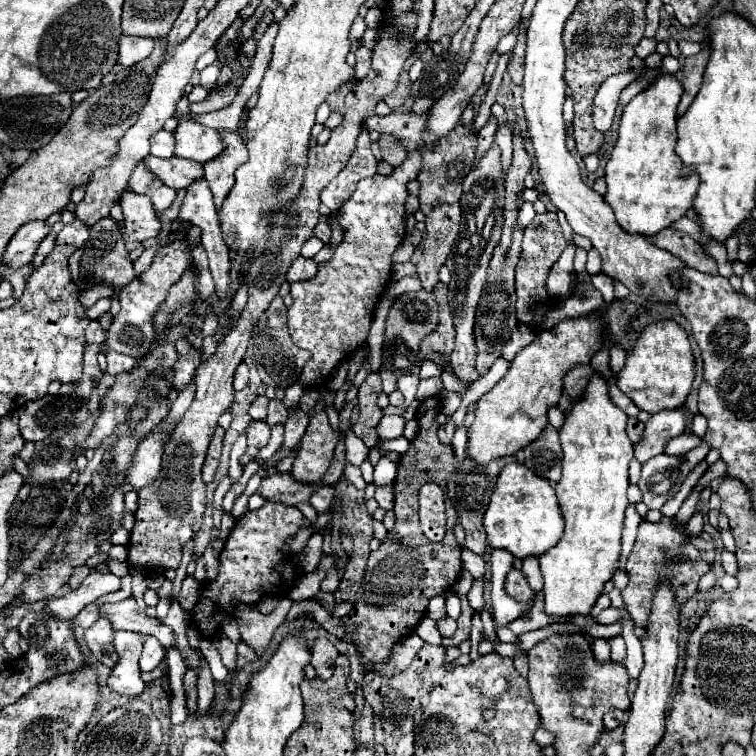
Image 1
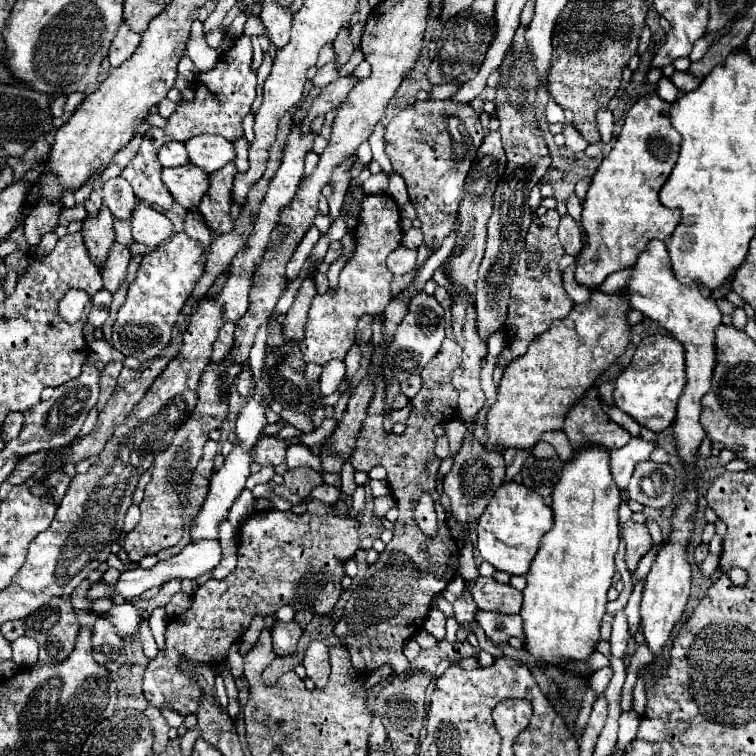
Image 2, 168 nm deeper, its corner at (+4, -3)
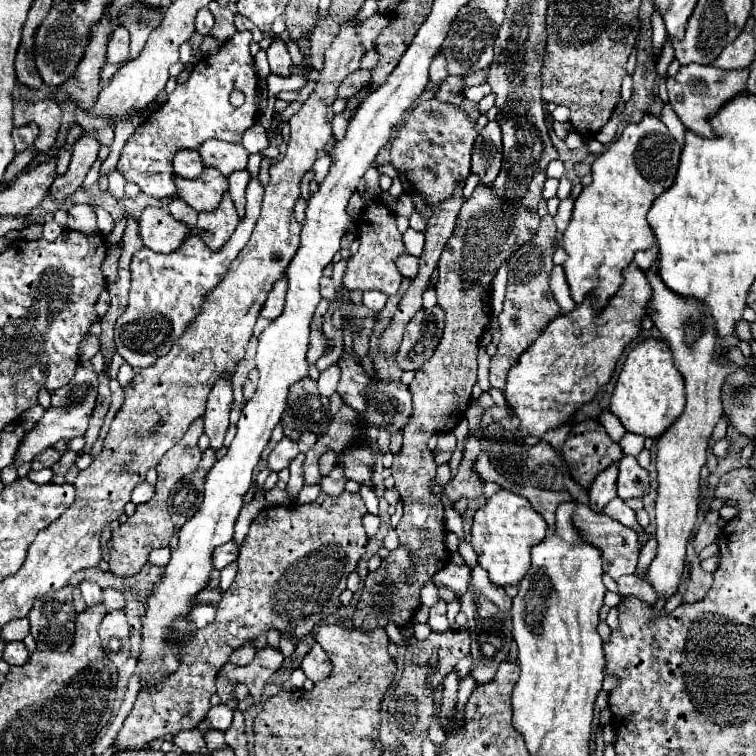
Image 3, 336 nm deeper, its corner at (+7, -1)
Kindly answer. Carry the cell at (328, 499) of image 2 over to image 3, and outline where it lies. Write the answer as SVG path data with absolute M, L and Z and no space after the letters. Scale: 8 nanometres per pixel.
M334 468L326 478L322 478L320 486L322 486L322 492L326 492L328 496L340 496L340 492L344 490L344 484L346 484L346 476L344 476L344 470L342 468Z

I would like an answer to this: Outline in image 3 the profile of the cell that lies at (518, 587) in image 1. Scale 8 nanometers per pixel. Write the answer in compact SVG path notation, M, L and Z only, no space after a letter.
M448 562L444 570L436 572L436 576L432 576L434 584L444 584L448 588L454 590L454 594L462 596L468 590L468 582L470 582L470 568L466 564L458 566L454 562Z

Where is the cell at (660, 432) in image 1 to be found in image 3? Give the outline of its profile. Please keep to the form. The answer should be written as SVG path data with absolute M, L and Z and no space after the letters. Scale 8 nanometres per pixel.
M612 464L610 468L606 468L604 472L600 472L600 476L596 476L596 480L590 486L590 508L594 512L602 512L602 508L616 498L616 476L618 476L618 464Z

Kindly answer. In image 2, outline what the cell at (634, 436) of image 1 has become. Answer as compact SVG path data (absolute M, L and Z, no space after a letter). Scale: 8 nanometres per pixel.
M583 396L571 406L563 424L563 432L573 448L583 444L599 444L603 448L615 450L623 448L631 440L631 434L615 424L603 412L601 404L593 402L589 396Z

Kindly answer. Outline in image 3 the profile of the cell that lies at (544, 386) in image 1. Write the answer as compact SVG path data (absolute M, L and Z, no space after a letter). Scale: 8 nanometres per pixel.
M634 262L622 272L622 276L622 288L602 312L596 312L590 300L586 300L570 314L558 316L508 372L504 396L512 414L520 420L520 432L524 436L532 434L540 438L548 430L568 422L568 418L580 406L588 404L600 386L610 380L622 350L640 334L640 322L646 316L652 286L648 284L644 270Z

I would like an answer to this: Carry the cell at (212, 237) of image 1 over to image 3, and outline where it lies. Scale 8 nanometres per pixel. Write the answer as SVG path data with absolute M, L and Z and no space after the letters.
M220 378L212 392L208 394L208 404L206 404L206 414L204 414L204 434L210 438L210 448L216 452L222 448L226 430L230 426L228 412L232 404L232 386L228 380Z

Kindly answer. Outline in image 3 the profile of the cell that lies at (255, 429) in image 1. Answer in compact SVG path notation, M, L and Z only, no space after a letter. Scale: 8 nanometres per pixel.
M282 438L282 440L278 442L278 446L272 450L272 454L270 454L270 458L268 458L268 466L270 466L274 472L278 472L278 470L282 470L282 468L288 468L290 462L292 462L296 456L298 456L298 446L296 446L296 442L292 442L292 440L288 440L288 438Z

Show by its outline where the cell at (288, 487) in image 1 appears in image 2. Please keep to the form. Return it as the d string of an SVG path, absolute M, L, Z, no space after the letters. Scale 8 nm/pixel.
M293 468L283 474L283 484L297 494L299 498L307 500L311 496L311 490L319 484L323 484L323 478L313 468Z

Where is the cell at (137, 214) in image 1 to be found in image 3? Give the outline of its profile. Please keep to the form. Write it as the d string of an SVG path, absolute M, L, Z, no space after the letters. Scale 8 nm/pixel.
M146 208L140 216L140 238L154 252L174 252L190 234L192 230L164 208Z

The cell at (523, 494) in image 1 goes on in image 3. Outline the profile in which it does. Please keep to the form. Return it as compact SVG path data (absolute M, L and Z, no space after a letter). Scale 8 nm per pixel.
M508 490L496 492L492 498L488 498L486 506L482 506L474 514L474 524L470 530L470 544L478 556L478 564L488 570L490 580L496 586L508 586L518 584L524 574L530 568L530 548L532 544L538 544L548 534L548 526L544 518L534 512L534 508L524 500L524 496L518 496Z

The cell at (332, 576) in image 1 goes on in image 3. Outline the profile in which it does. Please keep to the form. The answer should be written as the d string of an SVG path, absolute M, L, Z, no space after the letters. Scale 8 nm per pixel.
M322 492L314 502L292 508L264 508L242 542L236 578L222 596L214 624L200 628L186 640L186 656L172 676L166 676L154 692L140 690L132 714L114 740L118 750L142 748L166 734L196 728L210 710L210 696L216 694L216 676L236 648L254 642L272 628L292 636L294 644L298 644L316 624L336 612L346 578L366 552L368 538L362 526L366 512L360 494L350 492L342 492L336 498Z

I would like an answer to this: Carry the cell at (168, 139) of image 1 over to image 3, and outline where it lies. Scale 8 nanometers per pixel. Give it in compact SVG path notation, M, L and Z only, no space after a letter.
M180 150L174 156L174 172L186 180L200 178L204 172L204 164L202 164L200 154L196 150Z

